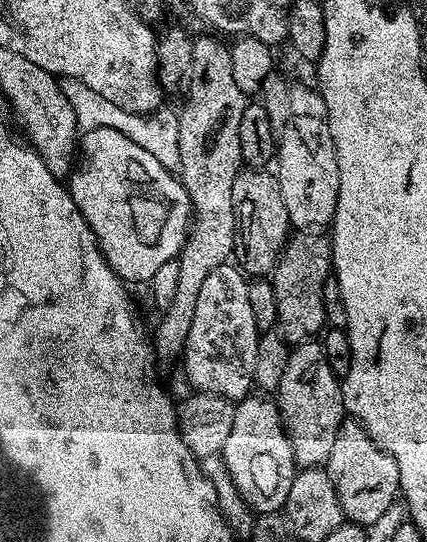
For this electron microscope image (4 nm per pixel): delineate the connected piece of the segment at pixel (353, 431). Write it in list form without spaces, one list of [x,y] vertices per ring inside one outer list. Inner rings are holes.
[[[345,420],[341,424],[338,436],[334,440],[334,448],[330,451],[327,469],[332,475],[333,484],[336,485],[345,519],[355,522],[357,526],[372,526],[374,520],[379,520],[382,512],[390,508],[390,504],[398,501],[400,473],[394,456],[378,448],[378,444],[370,440],[363,426],[355,420]]]

